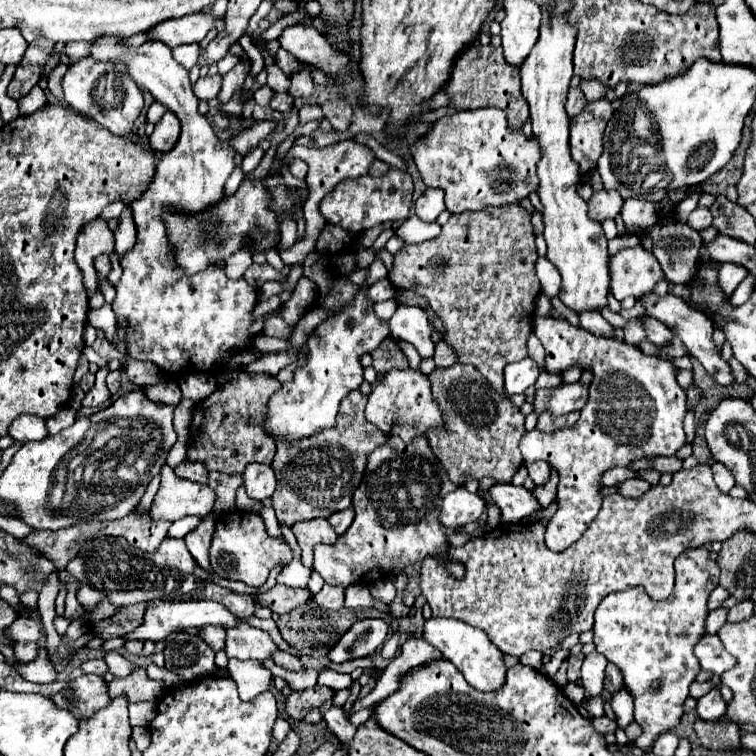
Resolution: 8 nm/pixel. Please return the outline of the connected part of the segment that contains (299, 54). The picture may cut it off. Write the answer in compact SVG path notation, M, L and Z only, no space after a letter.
M297 24L289 26L279 34L279 44L283 50L293 54L299 62L317 64L321 70L337 74L347 68L349 58L345 54L337 54L327 44L327 38L319 34L313 26Z

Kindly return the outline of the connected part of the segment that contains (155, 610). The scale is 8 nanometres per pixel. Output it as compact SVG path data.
M149 600L143 624L135 632L123 636L125 640L151 640L151 642L161 642L169 638L171 634L183 630L183 628L201 628L201 626L231 626L235 624L235 616L225 610L219 602L213 600L193 600L193 602L165 602L165 600Z

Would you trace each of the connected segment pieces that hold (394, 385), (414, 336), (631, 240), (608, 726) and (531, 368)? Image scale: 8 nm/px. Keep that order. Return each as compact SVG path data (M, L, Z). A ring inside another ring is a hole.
M391 370L385 374L385 378L373 388L365 418L375 424L385 436L399 436L403 442L413 442L413 438L427 436L429 430L443 428L443 414L437 406L437 402L431 396L431 382L425 374L419 370Z
M399 304L395 314L389 318L389 332L411 342L421 358L433 358L435 342L431 340L431 326L427 322L427 314L419 306Z
M617 236L617 238L609 240L609 254L613 256L619 250L629 248L629 246L639 246L639 238L637 236Z
M601 716L601 718L595 718L593 720L593 726L599 734L609 734L609 732L615 732L617 730L617 722L607 718L607 716Z
M531 358L507 364L505 366L505 392L507 392L507 396L523 394L529 386L535 384L539 374L541 374L541 370Z

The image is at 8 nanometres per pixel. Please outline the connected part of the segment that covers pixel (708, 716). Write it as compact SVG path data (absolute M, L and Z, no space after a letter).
M713 688L709 694L705 694L705 696L701 696L699 700L697 700L697 714L699 714L699 718L703 718L703 720L713 720L713 722L717 722L723 714L725 714L725 710L727 710L727 704L725 704L725 700L721 698L721 692L719 692L719 688Z

